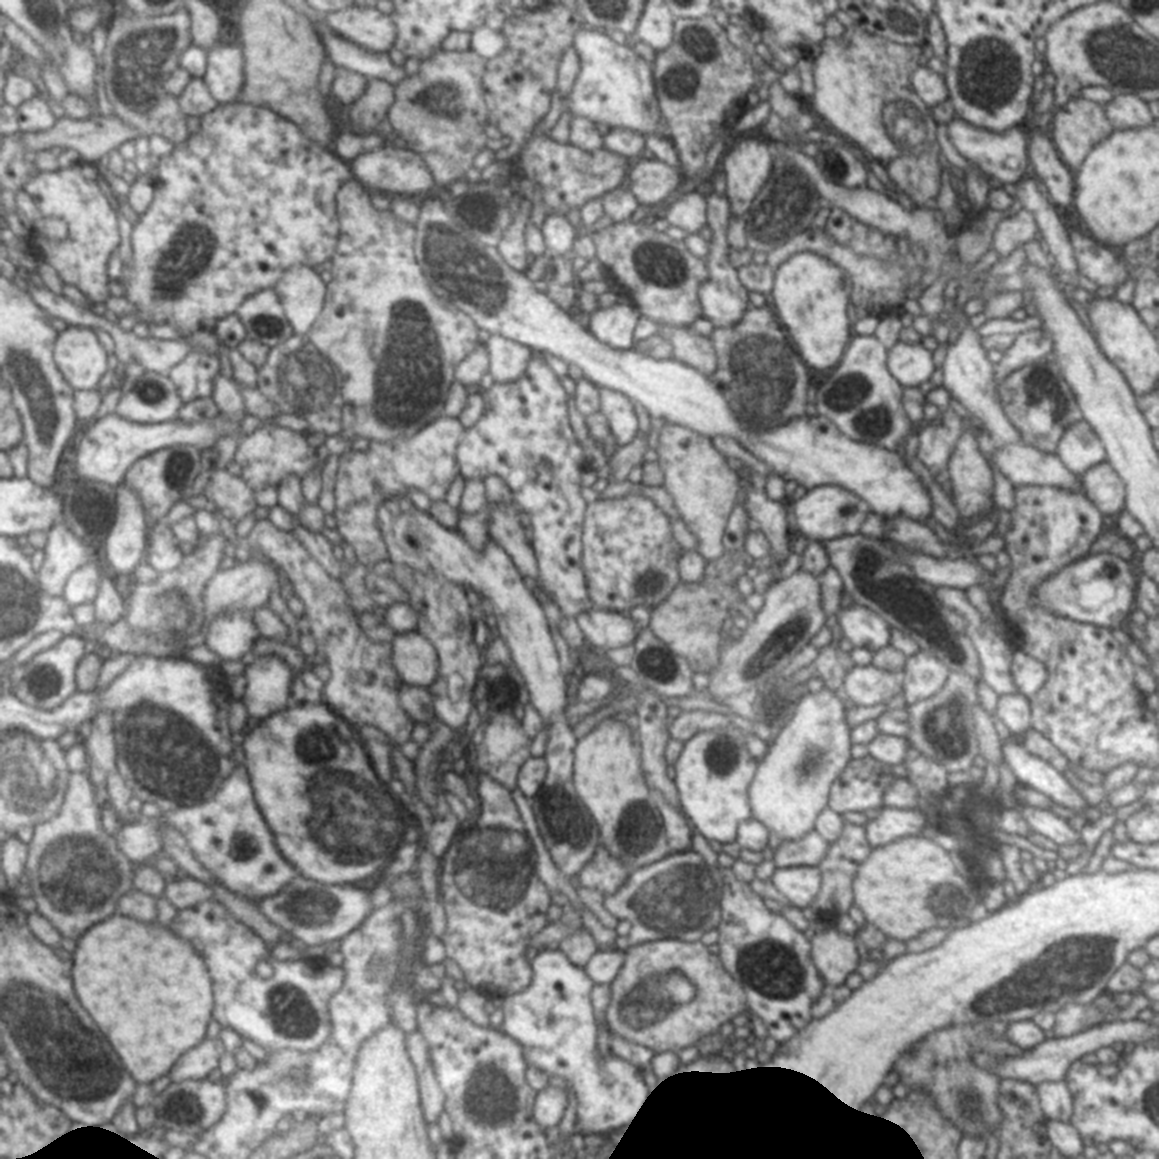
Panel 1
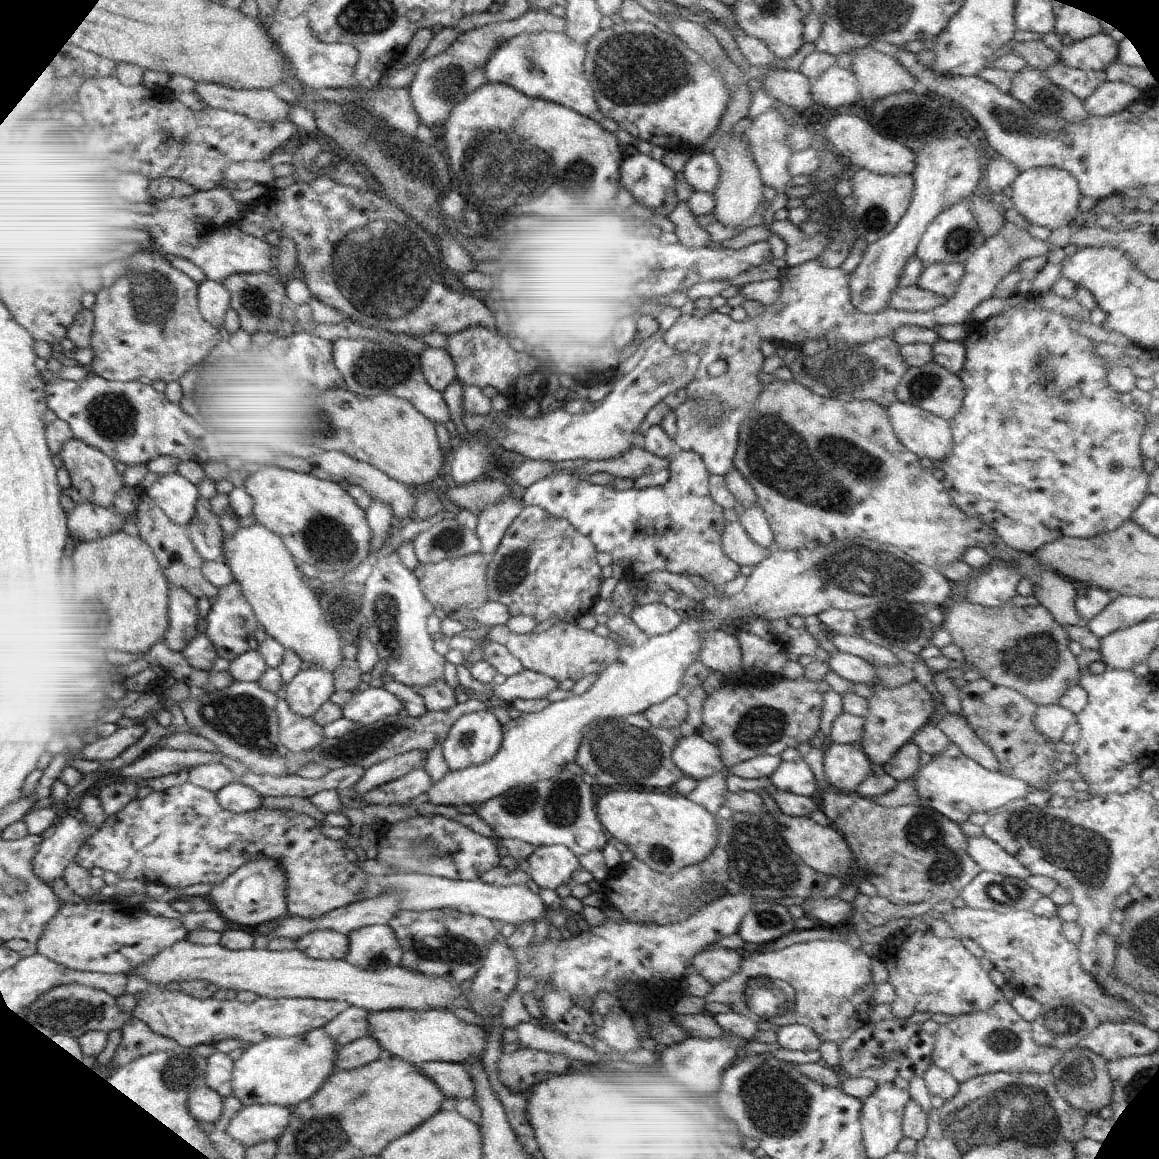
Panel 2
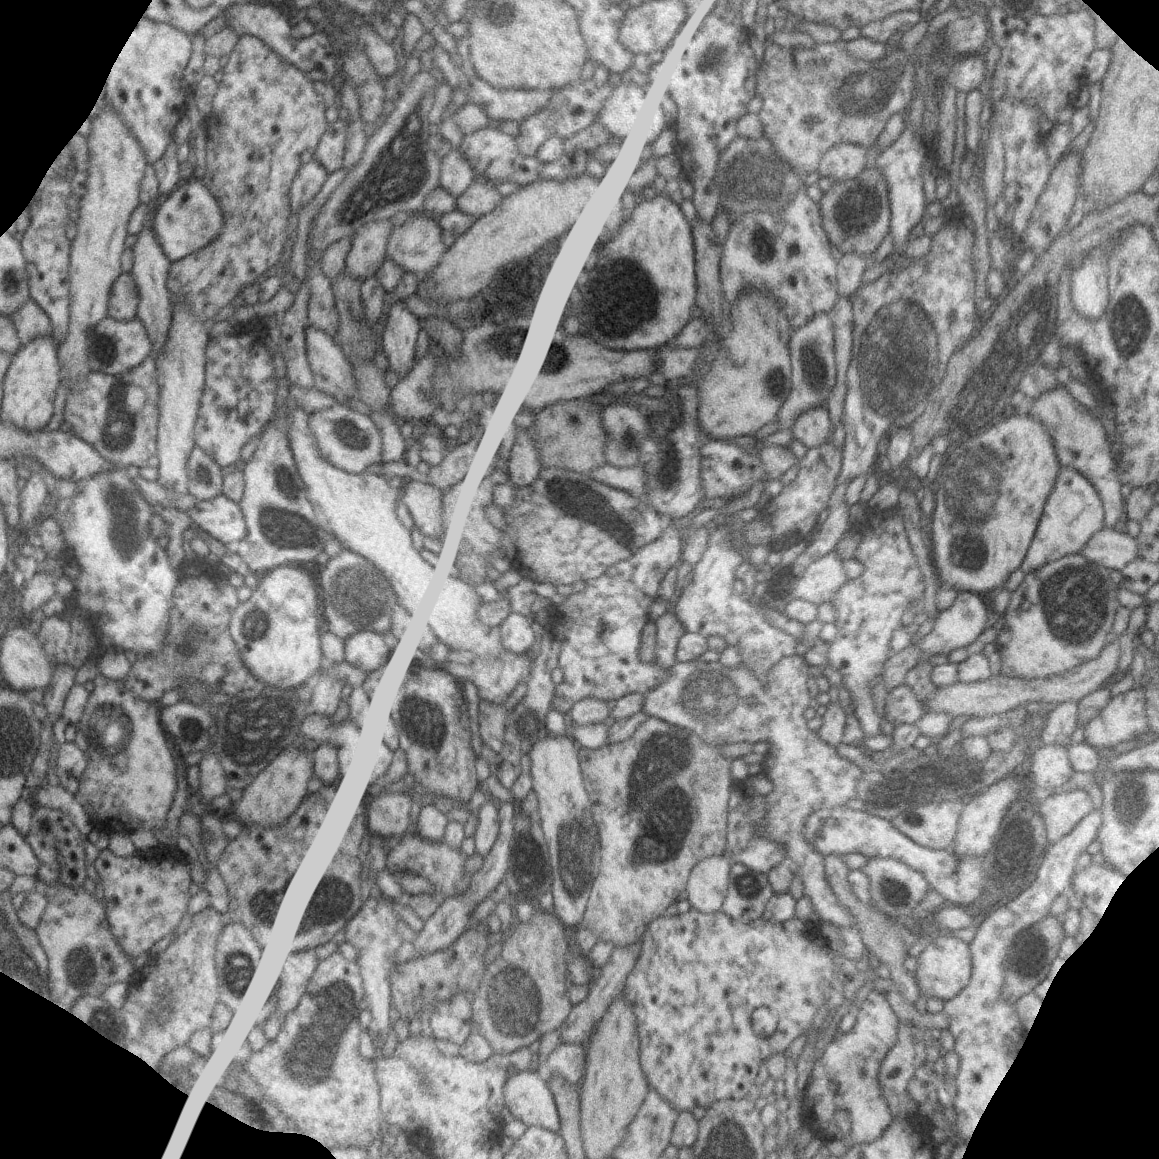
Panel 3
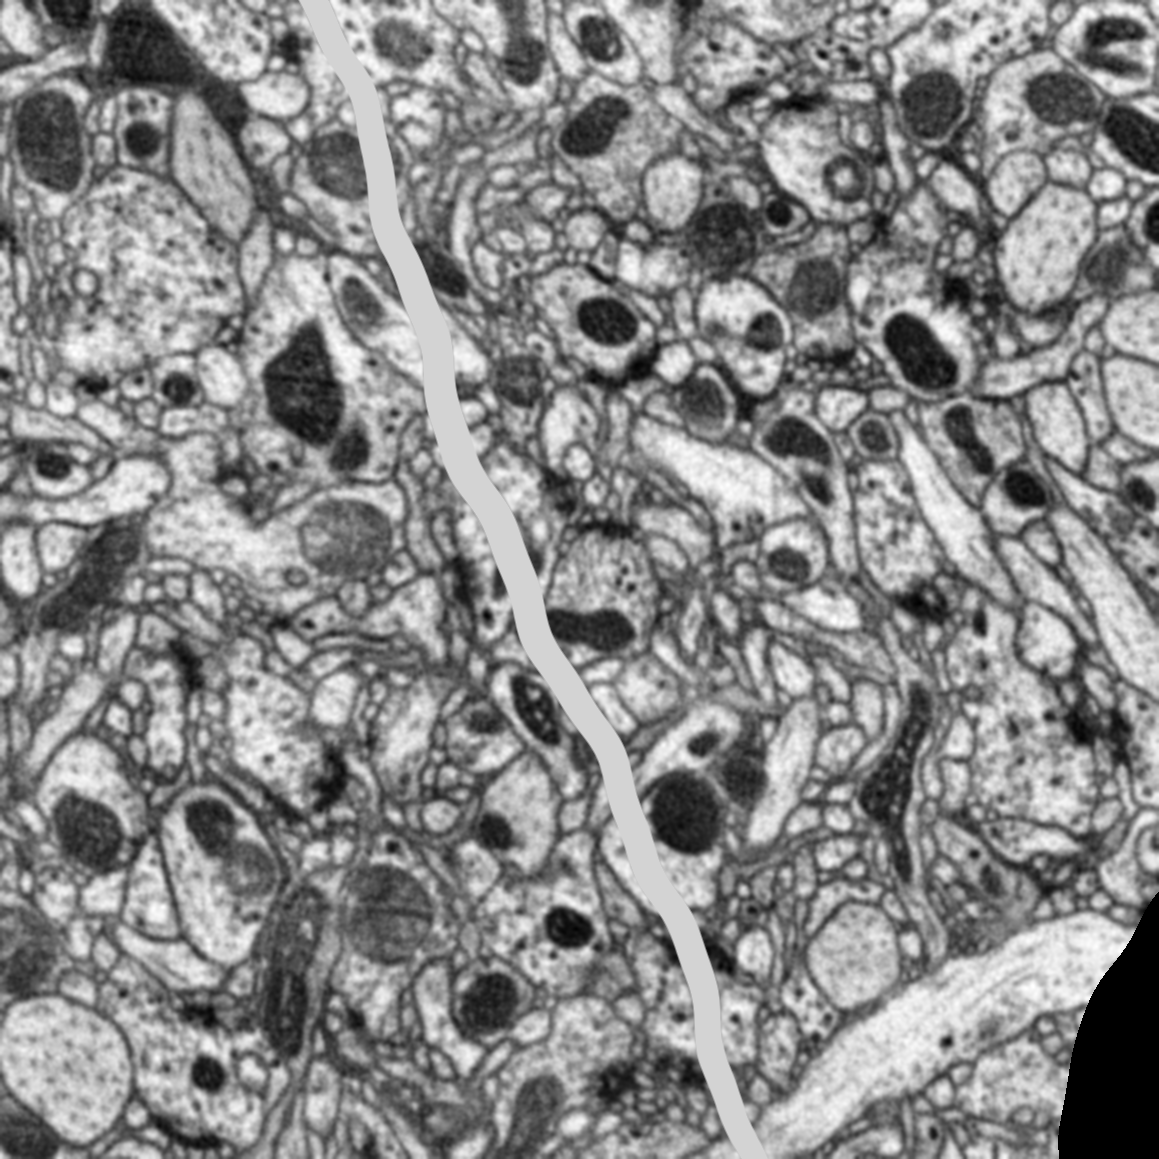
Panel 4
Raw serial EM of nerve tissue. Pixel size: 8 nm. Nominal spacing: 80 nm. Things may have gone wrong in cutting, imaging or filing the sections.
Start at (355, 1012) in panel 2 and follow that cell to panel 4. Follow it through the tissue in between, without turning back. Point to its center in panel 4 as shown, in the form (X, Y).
(1102, 472)

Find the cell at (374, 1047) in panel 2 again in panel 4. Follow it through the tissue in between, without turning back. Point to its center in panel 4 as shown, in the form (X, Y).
(1122, 450)

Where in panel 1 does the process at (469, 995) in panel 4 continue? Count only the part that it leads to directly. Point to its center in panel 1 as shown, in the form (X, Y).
(579, 947)

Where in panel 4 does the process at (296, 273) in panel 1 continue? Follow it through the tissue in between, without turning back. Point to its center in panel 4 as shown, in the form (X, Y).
(223, 383)

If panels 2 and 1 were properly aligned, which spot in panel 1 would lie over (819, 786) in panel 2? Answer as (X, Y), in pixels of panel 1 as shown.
(686, 190)

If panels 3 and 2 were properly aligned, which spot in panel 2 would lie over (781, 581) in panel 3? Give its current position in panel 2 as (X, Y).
(585, 369)

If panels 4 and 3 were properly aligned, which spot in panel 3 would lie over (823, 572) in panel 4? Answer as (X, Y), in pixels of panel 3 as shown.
(318, 405)

